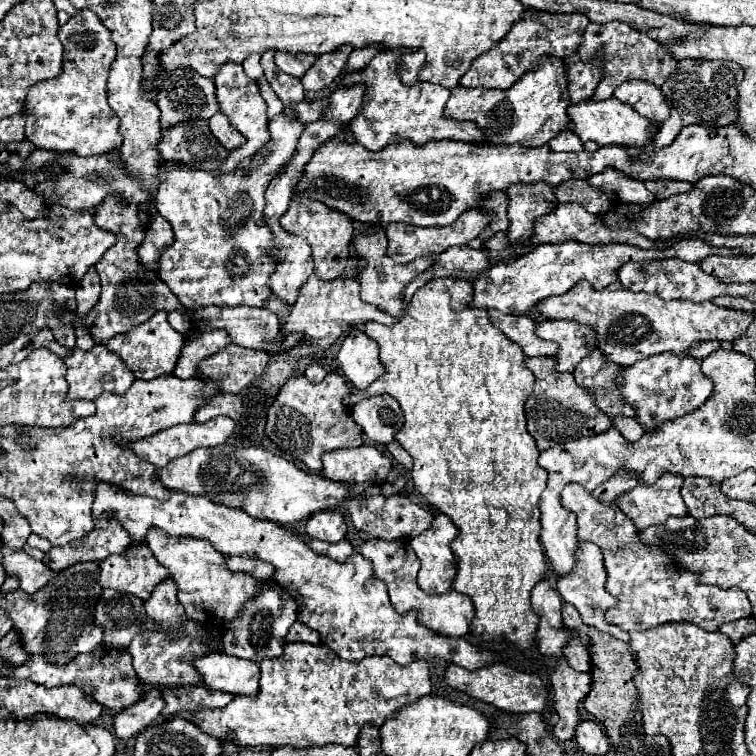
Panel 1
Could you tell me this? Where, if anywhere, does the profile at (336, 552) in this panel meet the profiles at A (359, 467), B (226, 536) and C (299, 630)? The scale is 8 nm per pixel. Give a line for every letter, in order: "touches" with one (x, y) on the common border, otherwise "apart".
A: apart
B: touches (327, 556)
C: apart

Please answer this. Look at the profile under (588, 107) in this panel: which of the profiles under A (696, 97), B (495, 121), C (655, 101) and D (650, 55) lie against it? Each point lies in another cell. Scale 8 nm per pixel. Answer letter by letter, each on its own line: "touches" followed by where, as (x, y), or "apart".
A: touches (651, 140)
B: touches (568, 115)
C: touches (634, 110)
D: touches (602, 100)

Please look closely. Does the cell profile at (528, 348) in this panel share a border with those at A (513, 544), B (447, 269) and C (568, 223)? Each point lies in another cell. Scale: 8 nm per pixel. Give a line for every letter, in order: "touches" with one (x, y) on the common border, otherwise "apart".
A: touches (504, 334)
B: apart
C: apart

